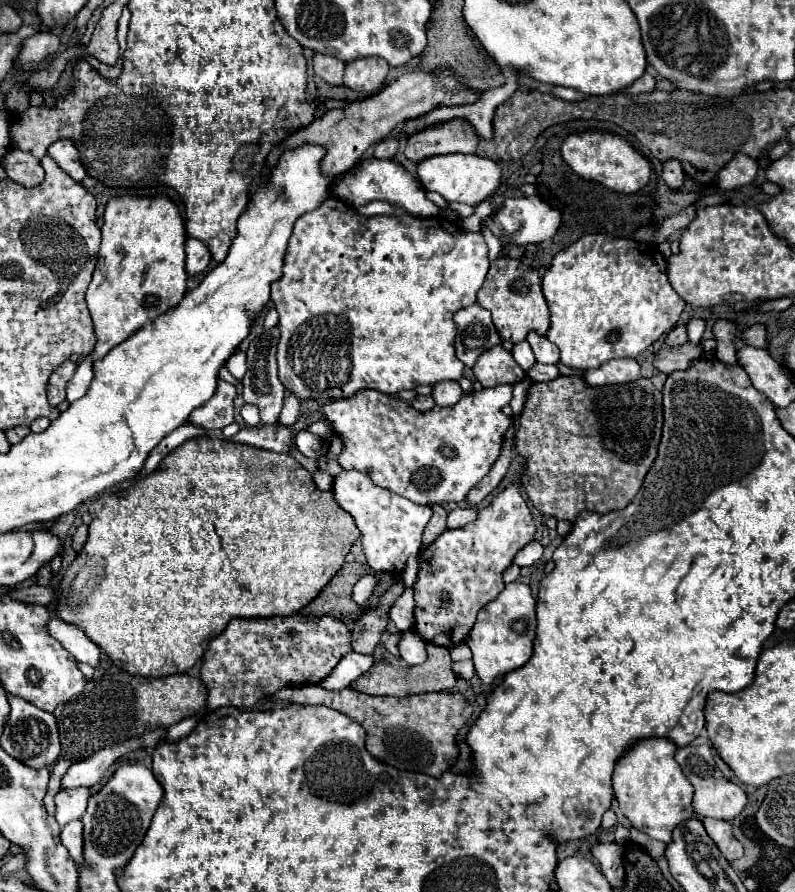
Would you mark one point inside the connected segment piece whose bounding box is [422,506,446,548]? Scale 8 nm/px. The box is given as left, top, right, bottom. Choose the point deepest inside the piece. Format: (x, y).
(438, 523)

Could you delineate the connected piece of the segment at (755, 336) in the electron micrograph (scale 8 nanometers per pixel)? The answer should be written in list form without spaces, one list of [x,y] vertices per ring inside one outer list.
[[[760,324],[750,326],[742,332],[742,336],[744,336],[746,344],[756,346],[756,348],[766,348],[766,330],[764,330],[764,326],[760,326]]]

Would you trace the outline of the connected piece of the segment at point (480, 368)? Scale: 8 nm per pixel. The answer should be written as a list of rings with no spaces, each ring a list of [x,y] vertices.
[[[494,346],[492,350],[484,352],[472,370],[484,388],[496,384],[516,384],[526,376],[526,372],[516,364],[514,356],[502,346]]]

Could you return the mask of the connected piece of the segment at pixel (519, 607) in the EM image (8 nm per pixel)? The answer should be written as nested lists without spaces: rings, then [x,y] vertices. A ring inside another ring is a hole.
[[[522,582],[506,584],[506,588],[500,592],[500,596],[496,596],[484,608],[480,608],[476,624],[474,624],[466,644],[470,646],[470,650],[474,654],[472,660],[476,666],[476,674],[480,676],[480,680],[484,684],[492,684],[494,678],[504,676],[506,672],[524,666],[526,660],[532,656],[532,642],[536,636],[534,634],[534,630],[536,630],[534,608],[536,608],[536,600],[530,594],[530,586],[526,586]],[[516,622],[524,624],[522,632],[518,632],[514,628]]]

